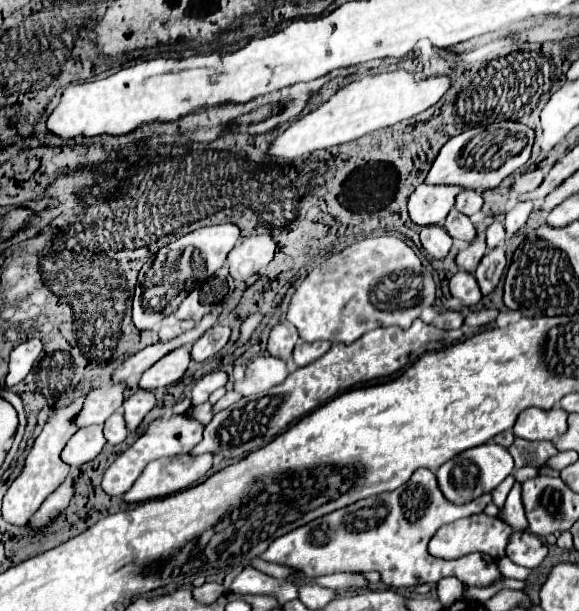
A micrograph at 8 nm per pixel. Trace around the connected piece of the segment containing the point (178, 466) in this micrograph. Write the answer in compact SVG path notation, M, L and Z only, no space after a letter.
M177 455L151 461L139 475L135 485L123 495L127 503L141 503L149 499L167 497L183 491L205 477L213 467L213 455Z

